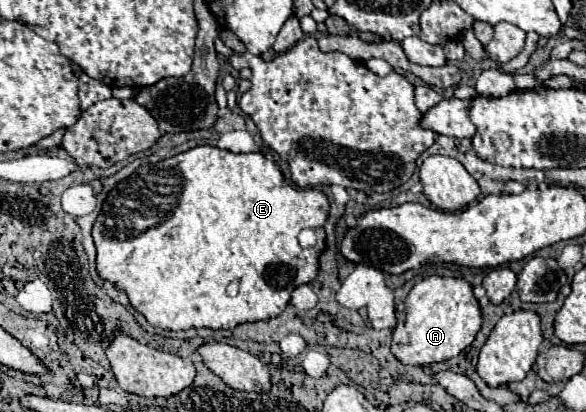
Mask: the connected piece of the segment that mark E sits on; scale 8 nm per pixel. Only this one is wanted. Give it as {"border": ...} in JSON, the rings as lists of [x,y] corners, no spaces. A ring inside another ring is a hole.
{"border":[[[196,146],[192,150],[186,150],[182,154],[176,154],[172,158],[166,158],[162,162],[156,164],[144,164],[140,166],[130,178],[118,182],[108,198],[104,200],[102,212],[92,228],[92,238],[96,244],[96,264],[98,264],[98,274],[102,280],[110,280],[114,282],[120,290],[124,290],[130,298],[130,304],[146,316],[146,320],[152,326],[160,326],[164,330],[186,330],[186,328],[212,328],[212,330],[230,330],[238,324],[244,322],[256,322],[256,320],[266,320],[266,318],[274,318],[278,314],[284,312],[284,308],[290,302],[290,294],[294,288],[298,288],[300,284],[308,284],[318,276],[318,268],[320,268],[320,254],[326,248],[326,232],[324,232],[324,224],[328,220],[330,214],[330,200],[328,196],[318,190],[318,188],[296,188],[290,186],[280,168],[276,166],[276,162],[272,158],[266,158],[262,152],[248,152],[248,154],[234,154],[228,150],[220,150],[214,146]],[[304,228],[312,228],[318,234],[318,240],[312,248],[302,248],[298,244],[298,234]],[[232,280],[240,280],[240,290],[238,296],[230,298],[226,292],[226,286]]]}

